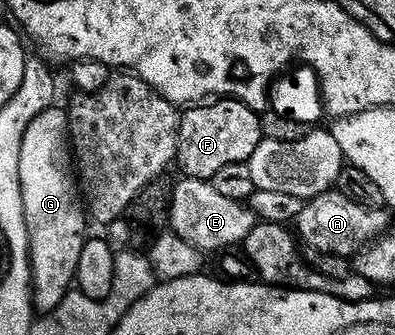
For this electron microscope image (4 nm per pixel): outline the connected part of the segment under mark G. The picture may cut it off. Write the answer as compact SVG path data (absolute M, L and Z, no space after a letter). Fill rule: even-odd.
M53 106L47 109L50 116L42 112L33 117L20 148L20 190L26 202L34 242L34 269L30 271L32 303L42 314L54 313L75 287L76 278L68 278L64 270L60 270L60 244L70 246L70 232L74 234L74 228L88 226L87 209L80 199L80 188L76 183L76 168L73 163L70 165L72 140L70 136L62 140L63 116L58 116L61 109ZM42 136L50 136L50 140L42 144Z

